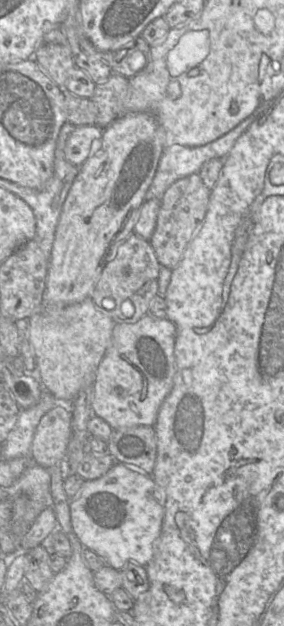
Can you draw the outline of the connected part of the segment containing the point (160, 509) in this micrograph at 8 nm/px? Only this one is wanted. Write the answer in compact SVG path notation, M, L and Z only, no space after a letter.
M115 463L102 477L86 480L79 492L69 501L72 529L84 548L97 553L116 570L129 563L146 566L154 555L165 517L162 491L149 475L133 465Z

